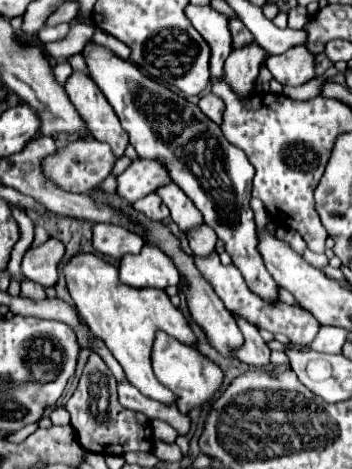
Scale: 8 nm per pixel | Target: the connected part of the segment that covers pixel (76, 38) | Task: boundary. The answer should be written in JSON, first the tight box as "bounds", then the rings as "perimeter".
{"bounds":[46,24,96,60],"perimeter":[[[76,24],[70,28],[70,32],[64,40],[46,44],[46,54],[56,60],[78,54],[78,52],[82,52],[82,46],[86,44],[86,40],[90,40],[94,36],[94,32],[96,32],[94,24]]]}

